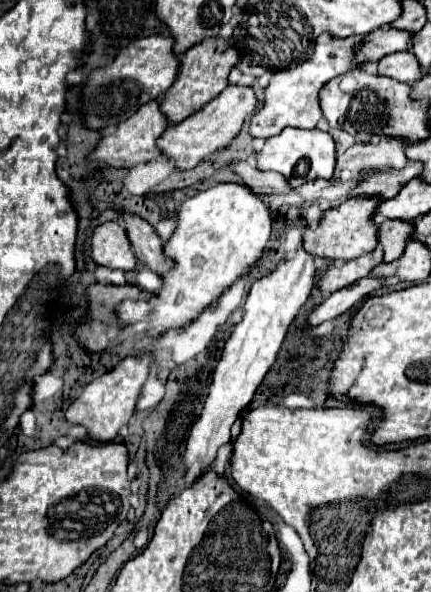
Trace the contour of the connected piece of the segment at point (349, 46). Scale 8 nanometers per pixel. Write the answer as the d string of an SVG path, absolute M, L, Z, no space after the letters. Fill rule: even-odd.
M319 35L315 41L315 51L313 55L297 65L295 69L283 69L277 71L271 79L271 83L265 89L263 97L263 107L251 117L251 129L249 133L253 137L273 137L279 135L285 127L301 127L301 129L315 129L319 119L323 119L323 111L319 107L319 91L325 87L327 81L333 77L353 71L355 67L367 71L367 73L377 73L377 61L365 61L357 65L357 45L363 45L365 37L353 35L351 39L335 39L333 35Z

